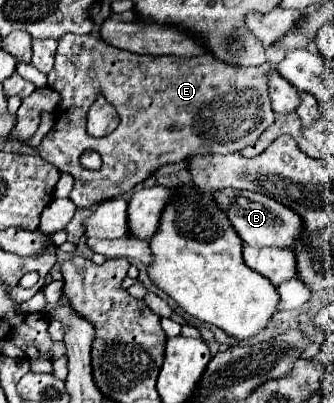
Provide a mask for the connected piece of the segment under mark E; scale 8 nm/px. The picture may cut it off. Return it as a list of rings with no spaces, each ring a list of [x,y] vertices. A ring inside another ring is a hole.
[[[95,31],[83,37],[67,33],[59,39],[55,67],[47,75],[47,85],[61,93],[61,103],[53,113],[55,115],[53,129],[43,137],[39,145],[39,155],[45,161],[53,163],[57,169],[71,173],[75,177],[71,199],[77,207],[89,207],[97,201],[113,199],[117,195],[127,193],[137,183],[145,181],[157,167],[165,163],[175,163],[189,155],[211,155],[211,153],[227,155],[257,141],[257,137],[275,119],[267,93],[269,71],[271,71],[269,63],[239,69],[239,65],[227,65],[225,61],[219,61],[211,53],[199,57],[123,53],[123,49],[115,49],[99,41],[99,37],[95,37]],[[99,93],[105,95],[105,99],[117,109],[121,117],[119,127],[107,137],[91,137],[87,133],[87,111]],[[87,149],[95,149],[101,153],[103,167],[99,171],[89,171],[81,167],[79,157]]]

